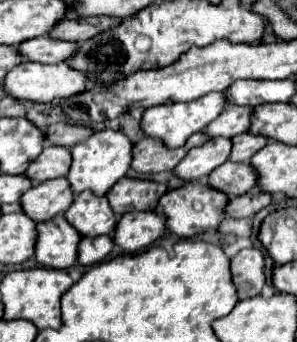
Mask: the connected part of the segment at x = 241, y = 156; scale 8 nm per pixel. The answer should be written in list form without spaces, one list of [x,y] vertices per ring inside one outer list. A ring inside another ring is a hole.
[[[240,134],[236,138],[232,138],[232,152],[228,156],[228,160],[232,162],[248,162],[252,158],[252,154],[256,154],[260,148],[266,146],[266,138],[264,136],[256,136],[256,134]]]

